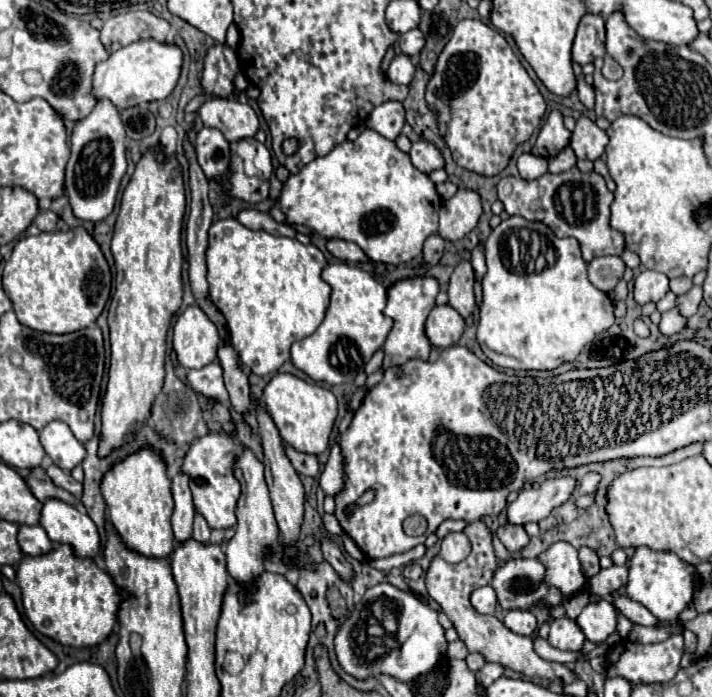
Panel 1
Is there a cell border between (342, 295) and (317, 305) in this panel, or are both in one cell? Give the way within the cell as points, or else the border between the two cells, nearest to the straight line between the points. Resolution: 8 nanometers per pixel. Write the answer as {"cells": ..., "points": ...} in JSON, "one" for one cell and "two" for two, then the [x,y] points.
{"cells":"two","points":[[313,333],[323,322],[331,299],[331,286],[323,280],[322,274]]}

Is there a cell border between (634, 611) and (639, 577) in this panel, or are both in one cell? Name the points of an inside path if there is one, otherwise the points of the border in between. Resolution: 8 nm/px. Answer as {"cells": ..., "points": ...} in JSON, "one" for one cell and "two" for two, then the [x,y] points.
{"cells":"two","points":[[626,593],[631,600],[636,600],[639,604],[645,606],[658,621]]}

